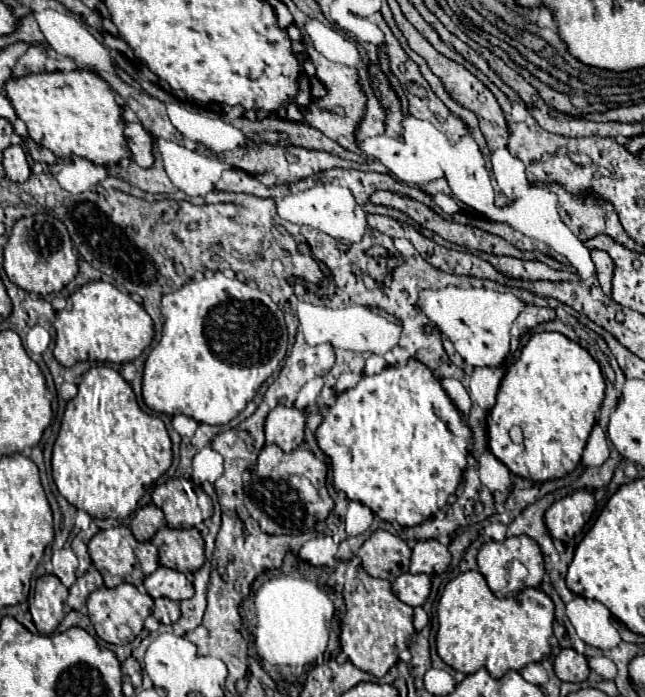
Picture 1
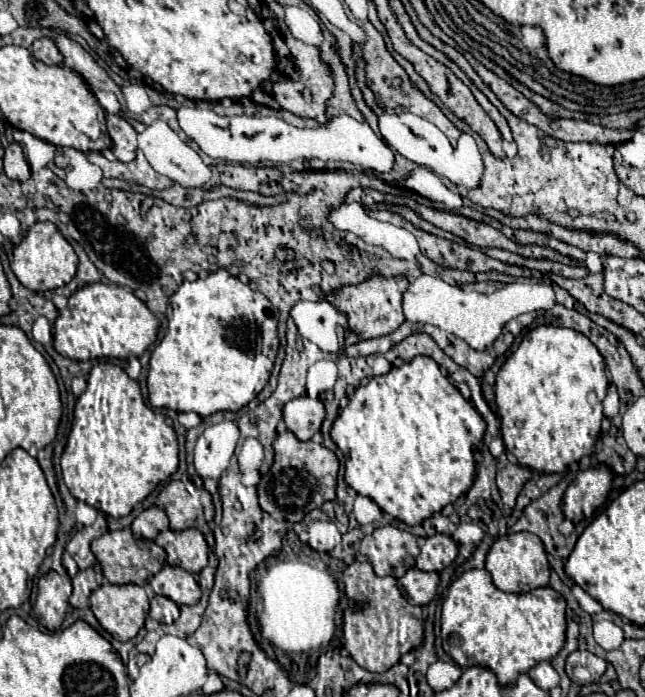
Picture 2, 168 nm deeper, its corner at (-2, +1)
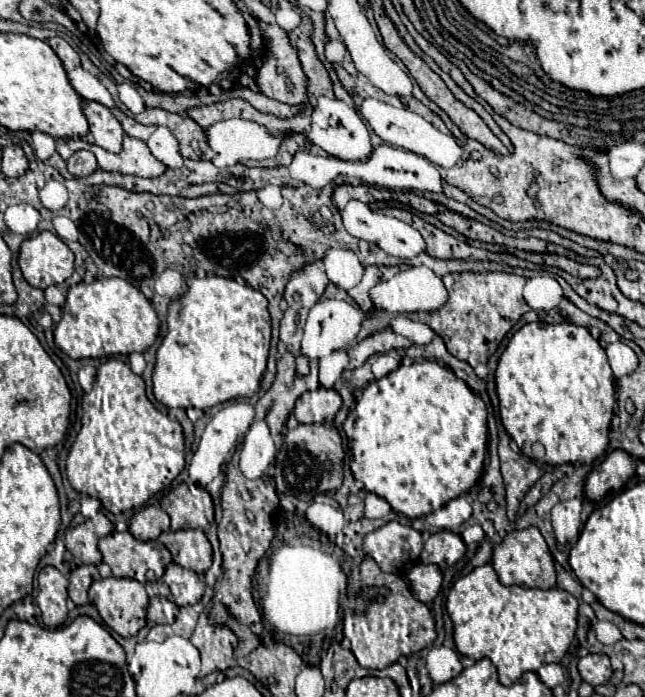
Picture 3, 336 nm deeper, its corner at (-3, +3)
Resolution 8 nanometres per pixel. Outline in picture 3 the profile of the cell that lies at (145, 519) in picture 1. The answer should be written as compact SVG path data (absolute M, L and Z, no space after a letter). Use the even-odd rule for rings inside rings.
M147 505L133 515L129 531L137 541L153 541L163 531L169 531L169 515L159 507Z

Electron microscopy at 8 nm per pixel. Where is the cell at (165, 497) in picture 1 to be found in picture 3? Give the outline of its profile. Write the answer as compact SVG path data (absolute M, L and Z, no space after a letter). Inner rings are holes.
M179 483L167 493L161 507L171 517L171 531L205 529L214 521L210 494L195 484Z

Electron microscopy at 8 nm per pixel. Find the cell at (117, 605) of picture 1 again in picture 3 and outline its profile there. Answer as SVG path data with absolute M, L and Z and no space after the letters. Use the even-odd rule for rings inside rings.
M107 577L93 581L89 587L89 599L97 607L101 619L105 621L107 627L111 627L115 633L121 637L133 637L141 627L145 627L145 613L149 605L149 597L145 587L135 581L135 579L117 579L117 577Z

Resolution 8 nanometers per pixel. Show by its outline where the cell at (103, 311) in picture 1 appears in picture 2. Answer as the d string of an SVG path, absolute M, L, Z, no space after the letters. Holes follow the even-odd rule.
M92 283L68 299L68 311L72 317L58 317L54 323L54 347L68 359L130 359L140 357L154 341L158 333L158 319L150 313L144 301L132 291L126 291L114 283Z

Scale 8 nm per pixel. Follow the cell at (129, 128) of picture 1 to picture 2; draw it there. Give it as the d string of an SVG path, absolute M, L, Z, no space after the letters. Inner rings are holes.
M106 115L106 125L108 125L108 133L114 141L114 155L124 161L130 163L132 159L136 159L136 149L138 149L138 133L134 131L134 127L118 115Z

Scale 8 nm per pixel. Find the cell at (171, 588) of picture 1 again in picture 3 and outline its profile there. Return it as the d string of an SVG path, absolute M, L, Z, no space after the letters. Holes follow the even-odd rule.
M171 563L161 577L161 595L179 607L195 605L197 601L201 601L203 591L205 585L197 577L197 573L183 569L177 563Z

